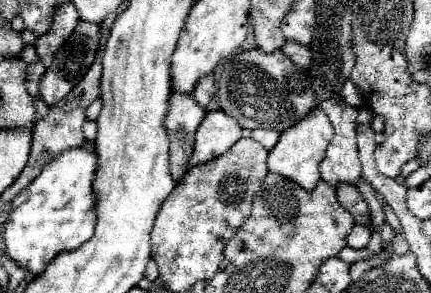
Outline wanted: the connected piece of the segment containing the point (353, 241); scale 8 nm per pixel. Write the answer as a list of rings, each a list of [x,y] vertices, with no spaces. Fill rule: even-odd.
[[[355,224],[351,234],[347,236],[347,246],[351,246],[351,248],[365,248],[369,238],[371,238],[369,228],[363,228],[363,224]]]

